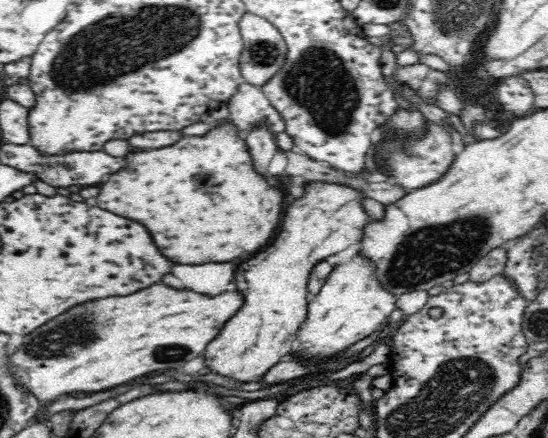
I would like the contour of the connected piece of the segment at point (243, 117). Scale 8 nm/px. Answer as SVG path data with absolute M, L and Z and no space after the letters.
M243 81L226 105L229 109L228 121L234 122L240 132L260 124L266 124L275 134L286 132L286 119L272 106L261 88L254 84Z

